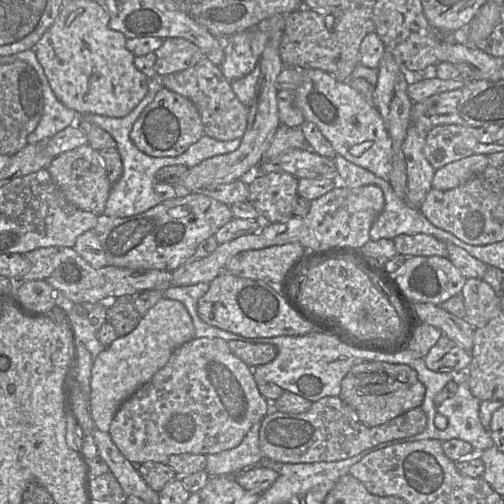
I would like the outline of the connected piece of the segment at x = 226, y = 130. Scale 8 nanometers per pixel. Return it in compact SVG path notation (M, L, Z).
M204 58L193 67L159 79L162 88L186 97L196 106L204 135L220 141L231 141L243 137L247 126L248 107L238 100L219 66L213 64L209 59Z

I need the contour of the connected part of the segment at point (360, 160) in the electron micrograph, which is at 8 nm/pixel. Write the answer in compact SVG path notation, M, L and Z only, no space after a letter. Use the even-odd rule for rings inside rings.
M302 69L302 83L294 91L295 105L305 120L313 122L332 145L336 155L388 181L391 171L392 140L375 105L369 104L347 81L338 81L320 69Z

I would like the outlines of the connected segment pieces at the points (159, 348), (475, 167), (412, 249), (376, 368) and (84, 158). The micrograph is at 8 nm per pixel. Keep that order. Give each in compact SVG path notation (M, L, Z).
M162 297L132 332L105 347L94 358L91 374L90 413L96 429L109 433L121 404L163 368L175 350L194 338L195 328L185 305Z
M473 154L435 170L432 188L446 191L456 188L472 177L482 173L488 164L485 154Z
M428 234L398 235L393 243L397 253L405 257L447 257L445 243Z
M368 361L354 365L342 379L340 399L352 407L361 423L367 427L380 426L405 412L422 405L425 386L419 381L417 372L405 364Z
M89 144L79 146L54 157L46 169L53 182L70 203L96 215L104 213L113 184L108 179L99 151L94 150Z

